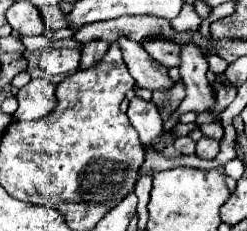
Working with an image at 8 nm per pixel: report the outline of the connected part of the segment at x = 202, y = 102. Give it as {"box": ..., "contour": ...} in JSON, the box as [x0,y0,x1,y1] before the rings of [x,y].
{"box":[150,44,215,152],"contour":[[[179,44],[179,46],[181,46],[179,74],[181,74],[181,80],[185,84],[187,96],[183,98],[181,106],[172,114],[170,119],[164,123],[163,132],[151,143],[150,147],[156,147],[161,152],[167,146],[161,140],[163,134],[179,121],[181,114],[189,112],[189,110],[205,112],[213,106],[213,98],[215,98],[215,92],[205,78],[205,72],[209,66],[207,66],[207,60],[205,60],[201,48],[195,44],[191,44],[191,46]]]}

